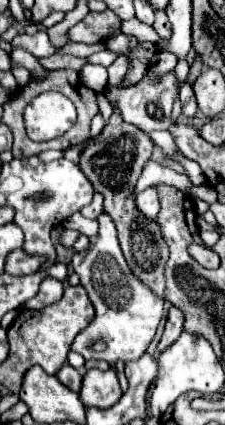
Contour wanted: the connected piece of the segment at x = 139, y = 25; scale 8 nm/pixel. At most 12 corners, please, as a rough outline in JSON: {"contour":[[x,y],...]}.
{"contour":[[138,19],[122,21],[120,31],[158,45],[158,33]]}

